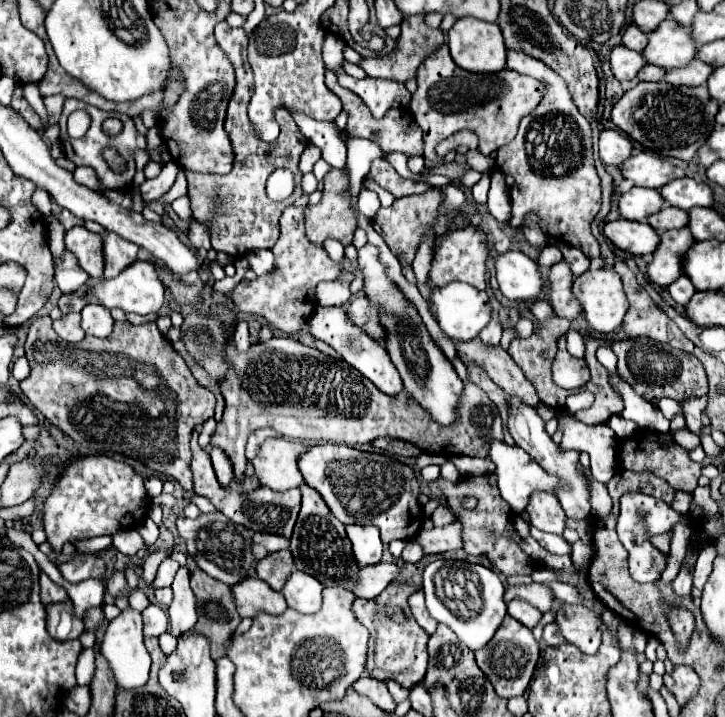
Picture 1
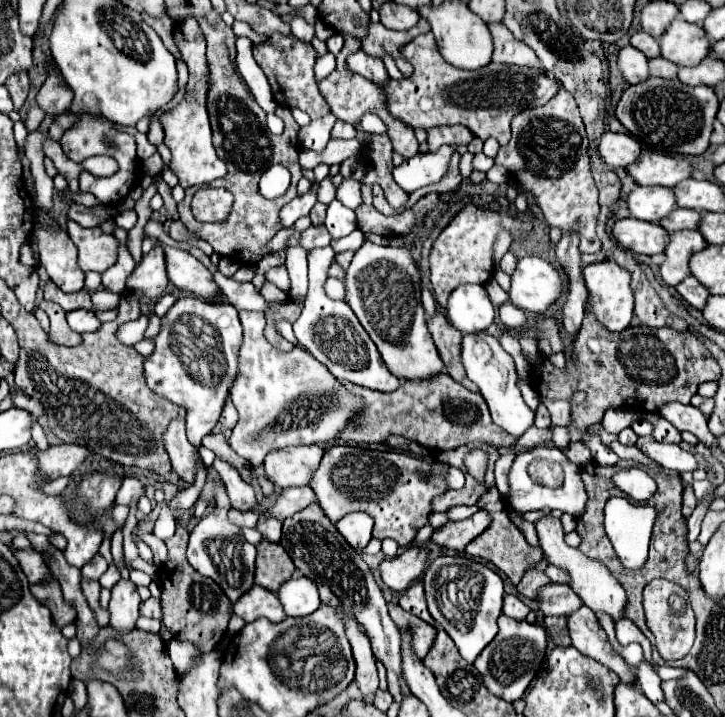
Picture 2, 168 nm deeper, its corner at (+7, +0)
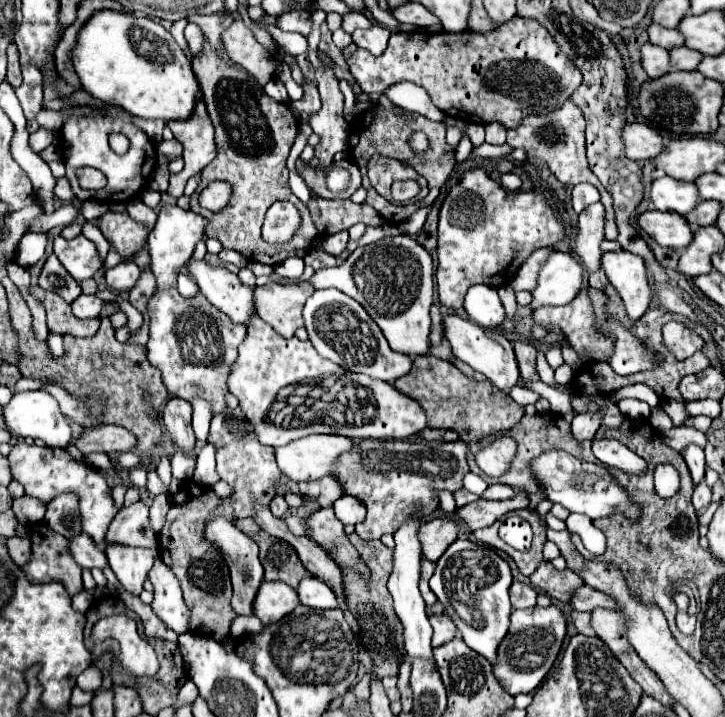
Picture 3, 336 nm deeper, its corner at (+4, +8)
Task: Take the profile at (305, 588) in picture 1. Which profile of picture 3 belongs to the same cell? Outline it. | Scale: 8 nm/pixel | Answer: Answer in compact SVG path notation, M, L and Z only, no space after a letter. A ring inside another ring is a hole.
M304 577L304 581L300 581L296 593L300 597L300 603L306 607L312 607L312 609L334 609L334 607L338 607L334 591L328 589L328 585L324 585L316 577Z

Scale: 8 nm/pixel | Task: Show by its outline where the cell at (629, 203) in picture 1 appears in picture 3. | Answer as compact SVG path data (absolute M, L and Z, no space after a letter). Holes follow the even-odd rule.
M664 175L652 181L650 201L654 209L658 211L674 211L674 213L684 215L700 203L700 197L698 197L694 183L678 181L678 179Z

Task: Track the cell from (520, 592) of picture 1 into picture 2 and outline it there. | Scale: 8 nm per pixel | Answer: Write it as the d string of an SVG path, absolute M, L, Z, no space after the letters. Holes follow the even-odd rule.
M547 585L541 589L539 611L543 615L571 615L583 605L583 599L569 585Z

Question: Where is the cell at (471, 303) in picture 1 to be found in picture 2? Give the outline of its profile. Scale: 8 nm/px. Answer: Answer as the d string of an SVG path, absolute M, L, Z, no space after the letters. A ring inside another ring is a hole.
M461 285L455 289L447 303L447 317L463 335L485 331L495 319L487 289L483 285Z

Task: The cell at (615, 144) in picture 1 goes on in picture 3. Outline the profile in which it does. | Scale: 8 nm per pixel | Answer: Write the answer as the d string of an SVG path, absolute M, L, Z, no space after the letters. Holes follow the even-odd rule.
M628 123L622 129L622 145L628 159L652 159L662 151L662 137L644 123Z

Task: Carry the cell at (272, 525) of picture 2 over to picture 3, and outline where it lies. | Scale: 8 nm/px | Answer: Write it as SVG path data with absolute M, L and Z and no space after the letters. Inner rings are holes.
M278 493L278 495L272 499L270 509L272 509L274 517L284 517L284 515L286 515L286 511L288 511L288 503L284 501L284 495L282 495L282 493Z

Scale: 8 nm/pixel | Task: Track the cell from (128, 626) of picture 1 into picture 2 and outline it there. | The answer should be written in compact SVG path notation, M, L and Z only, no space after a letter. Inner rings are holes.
M119 579L111 589L111 627L121 635L125 629L133 629L139 617L141 597L137 593L137 585L129 579Z

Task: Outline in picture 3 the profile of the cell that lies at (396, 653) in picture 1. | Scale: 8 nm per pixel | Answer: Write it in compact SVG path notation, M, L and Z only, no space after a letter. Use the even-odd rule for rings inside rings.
M430 615L430 623L434 627L434 635L432 635L432 645L440 647L446 641L450 641L456 635L456 625L452 623L452 619L448 615Z

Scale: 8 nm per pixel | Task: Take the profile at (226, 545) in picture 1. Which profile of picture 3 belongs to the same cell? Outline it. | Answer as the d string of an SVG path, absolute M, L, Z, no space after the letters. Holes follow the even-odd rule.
M212 517L206 523L206 531L204 531L204 539L210 541L216 549L220 549L220 555L224 557L224 563L230 569L230 579L232 579L232 587L234 587L234 597L232 597L232 609L238 615L250 615L252 613L252 601L256 597L256 591L262 583L264 577L264 569L260 565L258 559L258 545L254 543L254 539L250 539L248 535L244 535L232 519L226 517Z

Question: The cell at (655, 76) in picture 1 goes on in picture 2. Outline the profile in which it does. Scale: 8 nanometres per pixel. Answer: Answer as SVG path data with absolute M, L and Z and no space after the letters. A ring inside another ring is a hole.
M655 57L649 61L649 71L653 77L661 77L661 79L675 79L679 65L673 65L671 61L665 61L663 57Z

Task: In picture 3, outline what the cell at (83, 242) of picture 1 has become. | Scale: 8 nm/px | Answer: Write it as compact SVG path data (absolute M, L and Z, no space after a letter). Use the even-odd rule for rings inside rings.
M104 213L98 217L98 229L122 259L132 257L148 237L148 229L128 217L128 213Z

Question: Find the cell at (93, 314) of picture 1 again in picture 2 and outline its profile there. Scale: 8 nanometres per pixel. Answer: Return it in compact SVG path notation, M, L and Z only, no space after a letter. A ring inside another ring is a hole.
M75 309L67 313L67 323L73 331L77 333L87 333L87 331L95 331L101 327L101 321L95 317L93 311L85 311L85 309Z

